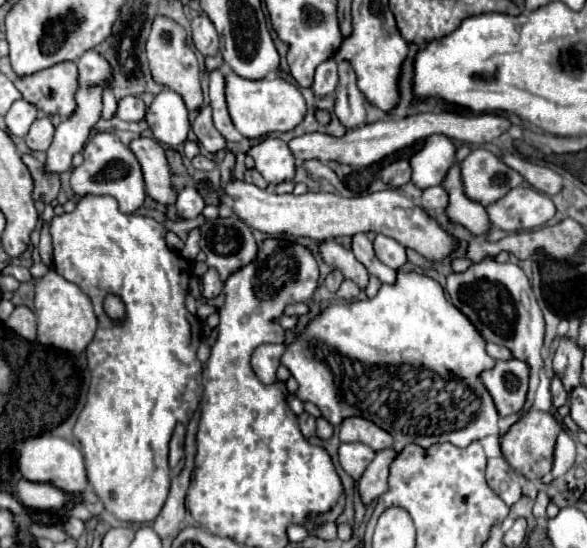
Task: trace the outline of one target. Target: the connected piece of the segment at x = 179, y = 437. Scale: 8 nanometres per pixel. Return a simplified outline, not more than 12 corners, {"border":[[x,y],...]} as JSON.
{"border":[[177,424],[169,444],[169,466],[185,452],[185,426]]}

